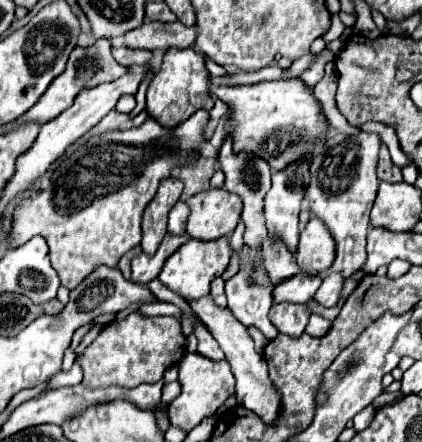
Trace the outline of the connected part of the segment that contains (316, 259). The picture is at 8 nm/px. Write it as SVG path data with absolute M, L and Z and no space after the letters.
M311 217L307 227L301 231L297 247L297 263L305 273L319 275L331 267L335 259L335 241L321 219Z

